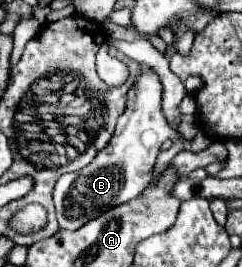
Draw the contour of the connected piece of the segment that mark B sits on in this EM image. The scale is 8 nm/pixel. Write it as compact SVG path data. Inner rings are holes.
M142 65L140 75L126 93L126 109L118 117L116 131L108 145L80 171L64 173L54 187L54 205L60 229L80 229L84 223L100 217L100 213L116 207L124 201L136 199L150 183L152 165L160 151L160 145L170 139L180 141L180 133L168 127L168 121L162 113L162 81L158 73Z

